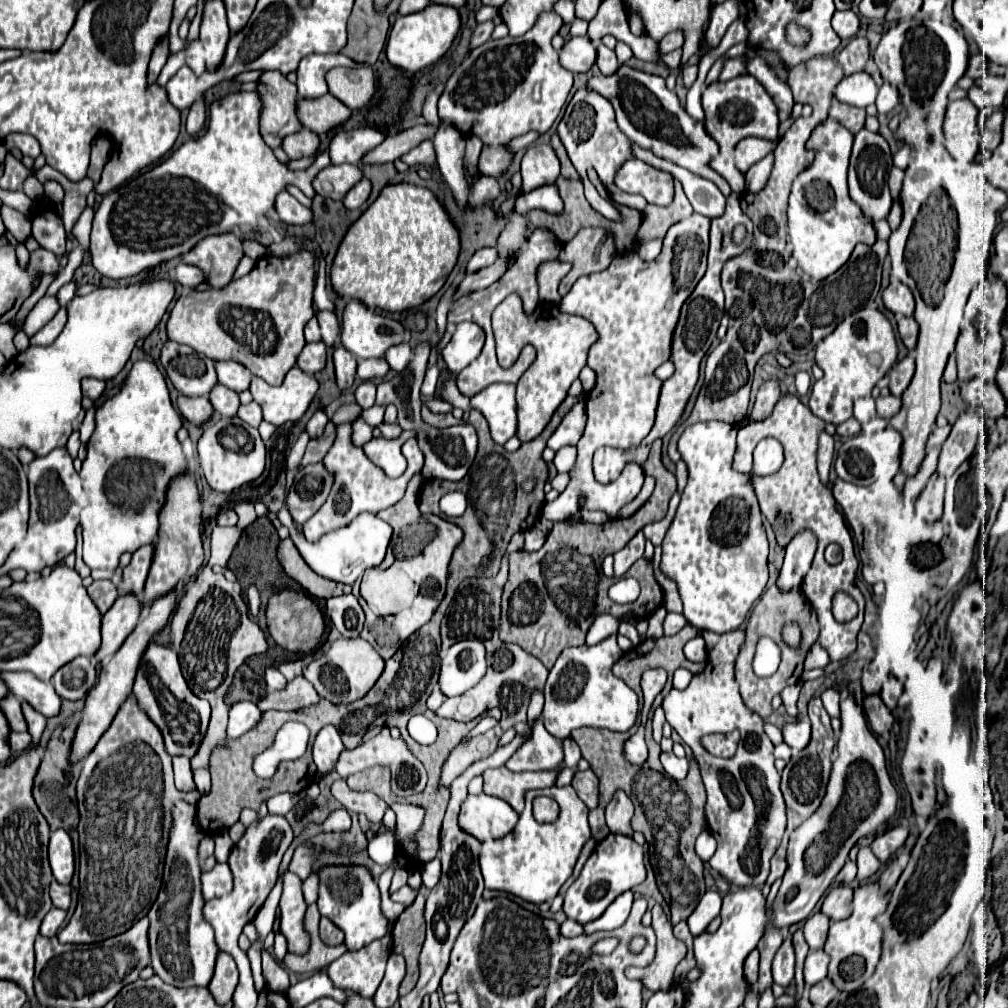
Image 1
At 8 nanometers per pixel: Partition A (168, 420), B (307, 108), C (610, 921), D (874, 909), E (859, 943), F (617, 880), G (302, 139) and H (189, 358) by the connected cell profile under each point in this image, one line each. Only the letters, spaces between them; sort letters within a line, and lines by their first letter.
A
B
C
D E
F
G
H

